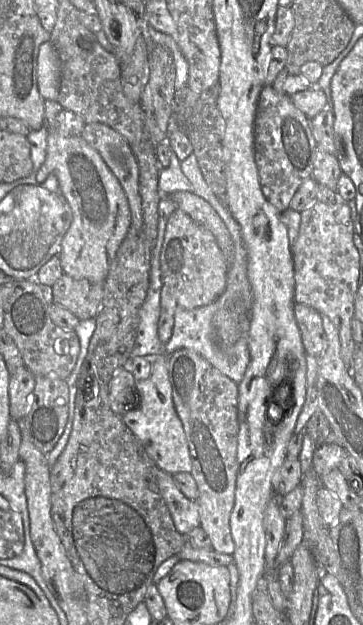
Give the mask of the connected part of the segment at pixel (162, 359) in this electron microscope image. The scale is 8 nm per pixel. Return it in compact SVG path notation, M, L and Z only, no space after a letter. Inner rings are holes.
M145 355L146 360L152 363L150 377L136 382L137 395L140 403L133 410L127 411L122 420L142 444L146 453L161 470L175 475L181 472L190 473L192 461L189 454L184 429L178 417L173 398L172 385L168 371L169 355Z

